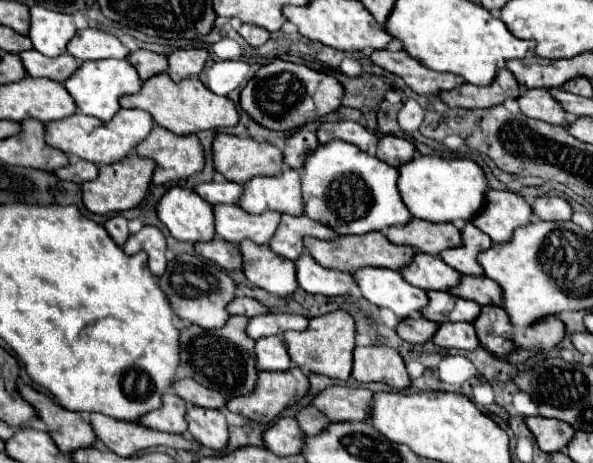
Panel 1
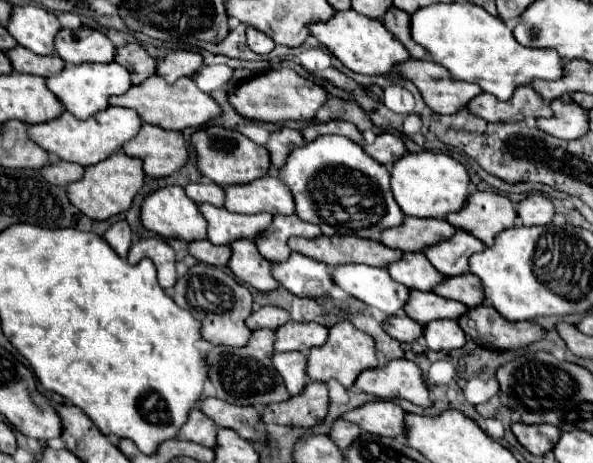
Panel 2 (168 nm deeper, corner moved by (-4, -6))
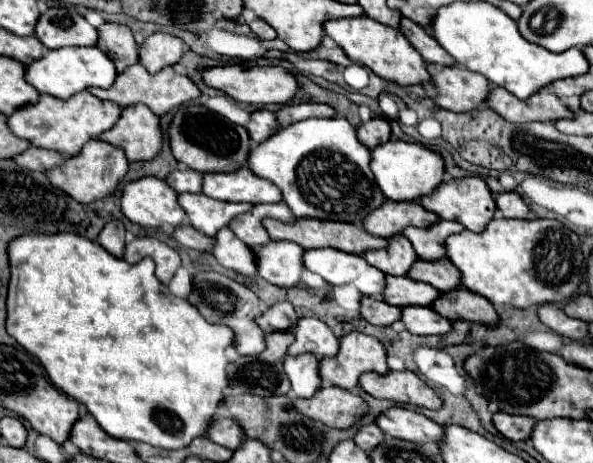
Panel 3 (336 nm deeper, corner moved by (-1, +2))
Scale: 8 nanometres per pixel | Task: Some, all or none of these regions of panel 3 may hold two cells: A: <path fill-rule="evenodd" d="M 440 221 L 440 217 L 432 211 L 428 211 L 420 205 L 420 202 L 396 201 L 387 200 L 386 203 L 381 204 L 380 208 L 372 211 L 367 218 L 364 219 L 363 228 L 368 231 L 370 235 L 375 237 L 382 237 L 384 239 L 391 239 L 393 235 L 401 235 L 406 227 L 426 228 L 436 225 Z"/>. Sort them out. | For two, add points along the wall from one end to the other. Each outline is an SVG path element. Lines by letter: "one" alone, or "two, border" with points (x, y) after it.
A: one

